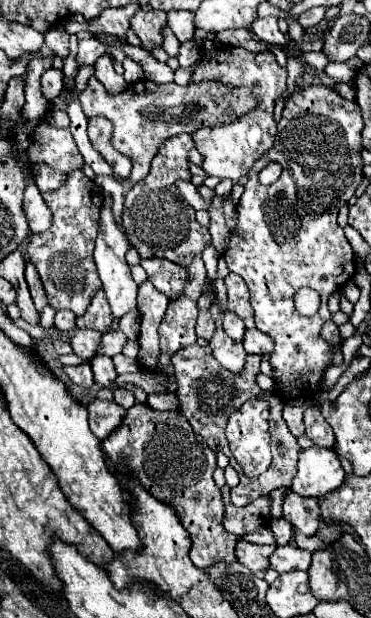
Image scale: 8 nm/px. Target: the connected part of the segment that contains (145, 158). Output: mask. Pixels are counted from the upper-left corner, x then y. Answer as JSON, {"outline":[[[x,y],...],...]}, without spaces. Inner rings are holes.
{"outline":[[[91,77],[87,89],[79,95],[79,101],[81,101],[83,113],[87,119],[103,115],[113,123],[111,145],[119,153],[131,157],[133,161],[131,181],[133,183],[147,177],[151,161],[157,155],[157,149],[165,139],[175,137],[179,133],[191,135],[193,131],[201,127],[225,125],[253,111],[253,107],[257,107],[257,99],[253,97],[251,89],[245,89],[245,87],[233,89],[229,85],[217,85],[217,81],[199,81],[187,87],[179,87],[175,83],[157,85],[147,79],[141,79],[129,85],[125,91],[121,91],[117,97],[113,97],[105,91],[105,87],[95,77]]]}

